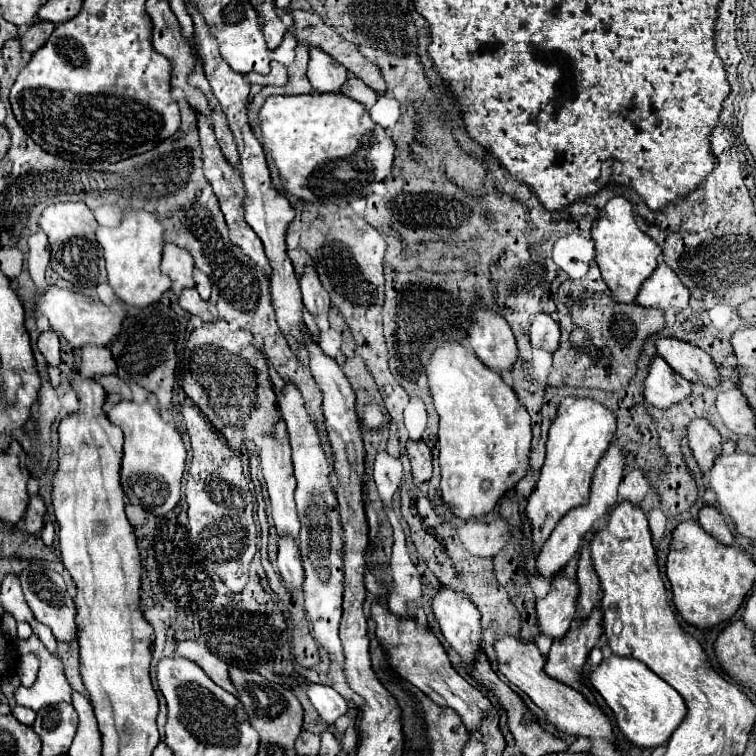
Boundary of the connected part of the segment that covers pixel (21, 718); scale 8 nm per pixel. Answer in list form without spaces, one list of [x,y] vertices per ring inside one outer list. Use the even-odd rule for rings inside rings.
[[[17,705],[17,707],[13,709],[13,715],[15,715],[15,719],[17,719],[19,723],[23,723],[23,725],[31,725],[31,723],[35,721],[35,711],[29,709],[29,707]]]

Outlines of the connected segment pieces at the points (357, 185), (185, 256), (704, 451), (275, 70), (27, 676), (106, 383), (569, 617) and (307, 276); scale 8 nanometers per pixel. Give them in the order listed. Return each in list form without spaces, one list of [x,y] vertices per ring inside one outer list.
[[[315,93],[293,97],[267,97],[259,111],[259,129],[263,147],[271,153],[275,167],[279,169],[281,185],[287,193],[309,203],[349,203],[363,195],[365,187],[383,181],[391,173],[395,145],[385,135],[385,129],[375,125],[361,107],[361,103],[345,97],[343,93]]]
[[[165,245],[163,249],[163,261],[161,261],[161,271],[169,275],[173,283],[173,293],[179,297],[183,289],[195,287],[193,283],[193,259],[185,249],[177,249],[175,245]]]
[[[693,419],[687,425],[689,447],[701,471],[709,471],[713,461],[721,455],[721,435],[707,419]]]
[[[271,61],[271,73],[269,75],[259,75],[259,73],[249,73],[247,75],[251,83],[259,83],[259,85],[275,85],[275,87],[283,87],[287,83],[287,67]]]
[[[29,653],[29,655],[21,655],[21,667],[17,669],[19,671],[19,679],[23,685],[31,685],[37,677],[37,671],[39,671],[39,659],[37,655]]]
[[[105,375],[105,377],[95,377],[99,385],[105,387],[107,399],[105,399],[105,409],[109,409],[117,399],[131,399],[131,389],[121,381],[117,375]]]
[[[561,573],[555,575],[551,591],[543,599],[537,599],[535,603],[539,631],[551,639],[563,637],[575,617],[575,603],[577,603],[577,583],[565,579]]]
[[[307,267],[303,277],[301,277],[301,295],[303,295],[303,305],[305,309],[315,317],[319,331],[329,331],[327,323],[327,311],[329,311],[329,293],[321,287],[317,273]]]

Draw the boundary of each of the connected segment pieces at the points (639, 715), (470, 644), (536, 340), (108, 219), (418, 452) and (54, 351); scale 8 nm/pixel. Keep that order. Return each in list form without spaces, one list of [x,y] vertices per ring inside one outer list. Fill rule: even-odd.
[[[617,655],[603,659],[603,663],[589,675],[589,681],[613,709],[623,735],[639,747],[665,745],[687,713],[683,697],[637,659]]]
[[[441,589],[433,599],[433,613],[441,627],[443,637],[459,653],[459,657],[473,667],[481,651],[481,625],[477,607],[449,589]]]
[[[539,313],[531,323],[529,339],[533,347],[553,353],[559,347],[559,323],[553,321],[547,313]]]
[[[101,205],[93,211],[95,219],[99,225],[109,225],[109,227],[115,227],[119,221],[121,221],[121,211],[117,207],[111,207],[111,205]]]
[[[407,441],[407,457],[413,469],[413,483],[425,483],[433,473],[431,451],[423,441]]]
[[[45,331],[39,335],[39,343],[37,343],[39,351],[43,353],[45,361],[51,367],[59,367],[61,365],[61,351],[59,351],[59,337],[55,331]]]

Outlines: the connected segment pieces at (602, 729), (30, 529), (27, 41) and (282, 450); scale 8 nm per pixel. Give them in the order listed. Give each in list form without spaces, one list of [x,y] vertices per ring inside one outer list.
[[[503,635],[497,637],[495,643],[495,655],[497,655],[497,663],[499,663],[499,671],[513,683],[517,685],[521,691],[525,691],[533,703],[545,711],[547,719],[563,733],[573,733],[573,735],[585,735],[589,739],[607,739],[613,741],[613,733],[611,733],[611,725],[605,717],[605,713],[597,707],[593,707],[579,691],[573,691],[571,687],[565,687],[563,683],[557,683],[553,679],[549,679],[549,675],[545,675],[543,667],[545,667],[545,657],[539,653],[539,649],[535,647],[533,641],[519,641],[513,635]]]
[[[29,495],[29,505],[23,517],[23,529],[31,535],[37,535],[45,523],[45,503],[39,495]]]
[[[33,23],[29,31],[21,37],[21,51],[25,53],[35,53],[45,45],[49,35],[53,33],[55,25],[53,23]]]
[[[263,437],[259,455],[261,455],[261,469],[263,469],[265,485],[267,485],[269,499],[271,499],[271,515],[273,515],[273,521],[275,521],[275,529],[281,537],[299,539],[301,523],[299,523],[299,515],[297,515],[297,509],[295,509],[295,501],[293,501],[295,477],[293,477],[289,441],[287,439],[277,439],[277,437]]]

